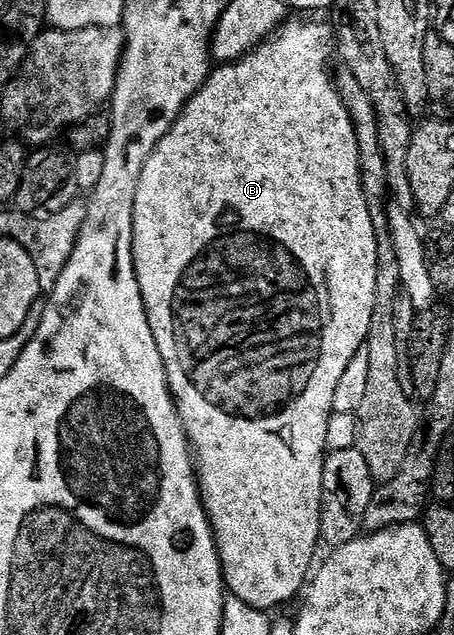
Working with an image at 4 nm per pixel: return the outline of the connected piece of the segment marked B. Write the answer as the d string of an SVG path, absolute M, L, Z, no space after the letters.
M291 19L291 20L288 20L288 21L287 21L287 22L286 22L286 23L285 23L285 24L283 24L283 25L282 25L282 26L281 26L281 27L280 27L280 29L279 29L279 31L278 31L278 33L276 33L276 34L275 34L275 36L274 36L274 37L272 37L272 38L270 38L270 39L268 39L268 40L266 40L266 41L264 41L264 42L263 42L263 44L262 44L262 45L259 45L259 46L257 46L257 48L255 48L255 50L254 50L254 51L253 51L253 52L252 52L252 53L248 53L248 54L247 54L247 56L245 56L245 57L241 57L241 58L239 58L239 60L237 60L237 61L232 61L232 62L230 62L230 63L223 63L223 64L220 64L220 65L219 65L219 66L218 66L218 68L216 68L216 69L215 69L215 70L214 70L214 72L212 72L212 74L211 74L211 76L210 76L210 77L208 77L208 78L207 78L207 82L205 82L205 83L204 83L204 84L203 84L203 86L202 86L202 87L200 87L200 88L199 88L199 94L198 94L198 95L196 95L196 96L195 96L195 97L194 97L194 99L193 99L193 100L191 100L191 102L190 102L190 103L189 103L189 104L188 104L188 105L187 105L187 108L186 108L186 109L184 109L184 111L183 111L183 114L181 114L181 116L179 116L179 119L178 119L178 121L177 121L177 123L176 123L176 124L175 124L175 125L174 125L174 126L173 126L173 128L172 128L172 129L170 129L170 130L169 130L169 131L168 131L168 133L167 133L167 135L166 135L166 137L165 137L165 139L163 139L163 140L162 140L162 141L161 141L161 143L159 143L159 144L158 144L158 145L157 145L157 147L156 147L156 148L155 148L155 150L154 150L154 151L153 151L153 155L149 155L149 163L145 163L145 171L141 171L141 183L137 183L137 203L133 203L133 259L134 259L134 260L135 260L135 274L136 274L136 275L137 275L137 283L138 283L138 284L139 284L139 286L140 286L140 287L141 287L141 295L142 295L142 296L143 296L143 302L144 302L144 303L145 303L145 311L146 311L146 312L147 312L147 318L148 318L148 319L149 319L149 327L150 327L150 328L151 328L151 330L152 330L152 331L153 331L153 335L154 335L154 336L155 336L155 342L156 342L156 343L157 343L157 347L158 347L158 348L159 348L159 350L160 350L160 351L161 351L161 359L162 359L162 360L163 360L163 366L164 366L164 367L165 367L165 371L166 371L166 372L167 372L167 382L168 382L168 383L169 383L169 385L170 385L170 387L171 387L171 396L172 396L172 397L174 397L174 399L175 399L175 404L176 404L176 406L177 406L177 408L178 408L178 410L179 410L179 417L180 417L180 418L182 418L182 420L183 420L183 428L184 428L184 429L186 429L186 430L187 430L187 436L188 436L188 438L189 438L189 439L190 439L190 442L191 442L191 443L192 443L192 444L193 444L193 447L194 447L194 450L195 450L195 451L196 451L196 452L197 452L197 473L198 473L198 475L197 475L197 476L198 476L198 478L199 478L199 489L200 489L200 492L201 492L201 496L202 496L202 498L203 498L203 507L204 507L204 509L206 509L206 510L207 510L207 518L209 518L209 520L211 520L211 530L212 530L212 531L213 531L213 532L214 532L214 533L215 533L215 542L216 542L216 543L217 543L217 547L218 547L218 548L219 548L219 558L220 558L220 559L221 559L221 561L222 561L222 563L223 563L223 579L224 579L224 582L225 582L225 585L226 585L226 588L227 588L227 589L228 589L228 590L229 590L229 593L230 593L230 596L232 596L232 597L236 597L236 598L237 598L237 599L241 599L241 600L245 600L245 601L247 601L247 603L248 603L248 604L249 604L249 605L251 605L251 606L253 606L253 607L254 607L254 609L262 609L262 610L264 610L264 611L272 611L272 610L271 610L271 609L275 609L275 608L277 608L277 607L278 607L278 605L283 605L283 604L285 604L285 603L286 603L286 601L291 601L291 600L293 600L293 599L294 599L294 597L295 597L295 596L297 596L297 597L296 597L296 598L298 598L298 597L299 597L299 596L300 596L300 594L302 594L302 593L303 593L303 592L304 592L304 589L305 589L305 586L306 586L306 585L307 585L307 584L308 584L308 581L309 581L309 578L310 578L310 577L311 577L311 576L312 576L312 573L313 573L313 566L314 566L314 565L315 565L315 564L316 564L316 561L315 561L315 552L317 552L317 551L318 551L318 549L321 549L321 525L322 525L322 515L323 515L323 459L324 459L324 457L326 457L326 456L327 456L327 454L328 454L328 452L329 452L329 450L328 450L328 447L327 447L327 432L328 432L328 431L329 431L329 419L330 419L330 418L331 418L331 414L332 414L332 412L333 412L333 410L334 410L334 396L335 396L335 395L337 395L337 385L338 385L338 384L339 384L339 383L341 383L341 375L345 375L345 367L349 367L349 363L353 363L353 359L354 359L354 358L355 358L355 357L356 357L356 355L357 355L357 354L359 354L359 352L360 352L360 351L361 351L361 350L362 350L362 349L363 349L363 348L364 348L364 346L366 346L366 344L367 344L367 336L368 336L368 335L369 335L369 327L370 327L370 326L371 326L371 324L372 324L372 323L373 323L373 315L374 315L374 314L375 314L375 308L376 308L376 307L377 307L377 246L378 246L378 243L379 243L379 238L380 238L380 234L379 234L379 233L378 233L378 232L376 232L376 233L375 233L375 217L374 217L374 215L373 215L373 214L371 214L371 213L374 213L374 212L373 212L373 206L372 206L372 205L370 205L370 203L368 203L368 201L367 201L367 192L366 192L366 191L364 191L364 190L363 190L363 168L362 168L362 167L361 167L361 163L360 163L360 162L359 162L359 139L358 139L358 137L357 137L357 135L356 135L356 134L355 134L355 124L354 124L354 122L352 122L352 121L351 121L351 113L350 113L350 111L349 111L349 110L348 110L348 109L347 109L347 104L346 104L346 103L344 103L344 102L343 102L343 96L342 96L342 94L340 94L340 93L339 93L339 86L338 86L338 84L337 84L337 81L336 81L336 78L335 78L335 77L334 77L334 76L333 76L333 73L330 73L330 69L331 69L331 53L332 53L332 57L333 57L333 50L334 50L334 49L335 49L335 48L336 48L336 45L337 45L337 37L336 37L336 34L335 34L335 33L334 33L334 32L333 32L333 29L332 29L332 26L331 26L331 29L330 29L330 27L329 27L329 26L327 26L327 25L322 25L322 23L321 23L321 22L319 22L319 21L294 21L294 19Z

